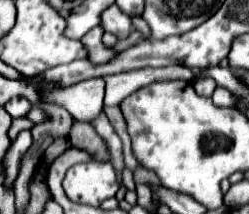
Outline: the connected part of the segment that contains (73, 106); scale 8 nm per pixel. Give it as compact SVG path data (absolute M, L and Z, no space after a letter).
M91 78L77 82L69 88L57 88L49 82L41 82L37 86L41 92L43 102L57 102L69 110L69 114L79 122L91 122L103 110L103 96L105 96L105 80Z

